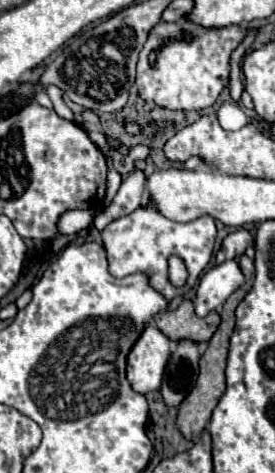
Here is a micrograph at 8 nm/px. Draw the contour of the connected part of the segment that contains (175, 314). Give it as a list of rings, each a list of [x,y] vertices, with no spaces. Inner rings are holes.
[[[183,300],[175,310],[165,310],[165,312],[157,312],[157,316],[153,316],[157,328],[173,342],[187,338],[193,342],[203,342],[209,340],[221,318],[217,312],[209,312],[205,318],[199,318],[193,310],[193,302],[191,300]]]

